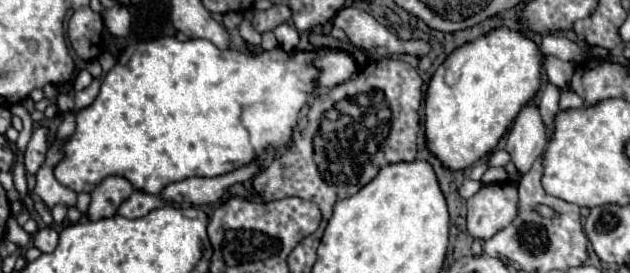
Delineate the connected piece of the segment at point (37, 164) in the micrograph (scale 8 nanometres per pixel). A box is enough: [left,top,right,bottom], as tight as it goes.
[25,128,49,174]

